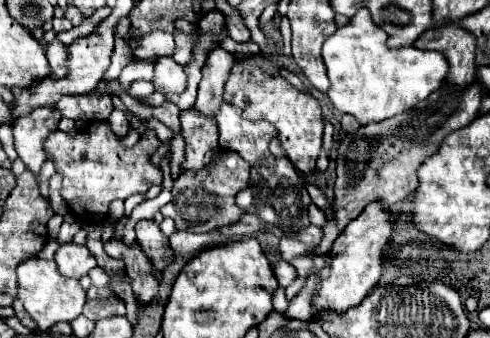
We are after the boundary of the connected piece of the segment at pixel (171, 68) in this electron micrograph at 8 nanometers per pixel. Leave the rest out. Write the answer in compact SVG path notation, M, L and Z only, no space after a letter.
M161 56L155 64L155 74L151 78L151 84L155 86L155 92L183 92L187 84L187 74L183 66L179 66L173 58Z

